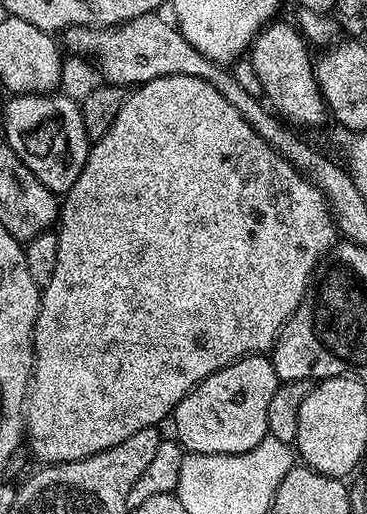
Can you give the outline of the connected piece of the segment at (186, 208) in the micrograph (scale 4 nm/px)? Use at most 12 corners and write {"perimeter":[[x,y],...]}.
{"perimeter":[[196,76],[61,199],[24,434],[75,462],[274,343],[330,206]]}

